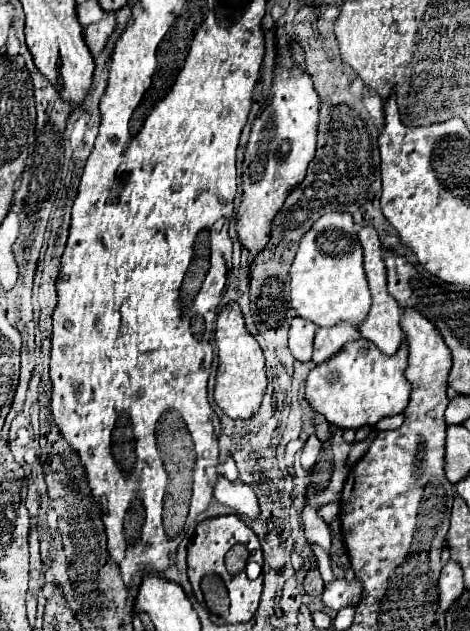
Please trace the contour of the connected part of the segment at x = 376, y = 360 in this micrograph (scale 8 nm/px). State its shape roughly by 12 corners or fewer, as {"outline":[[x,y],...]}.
{"outline":[[366,339],[306,377],[310,407],[342,429],[406,409],[408,347]]}

